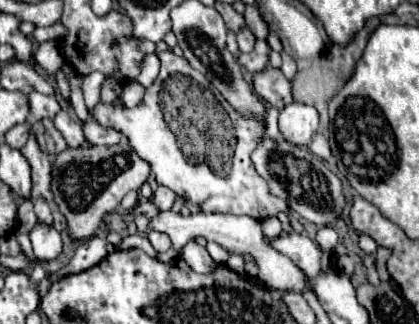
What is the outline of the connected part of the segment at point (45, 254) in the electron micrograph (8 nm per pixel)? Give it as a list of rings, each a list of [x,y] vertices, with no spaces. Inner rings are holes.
[[[38,223],[30,231],[30,241],[38,261],[54,261],[62,253],[62,239],[54,227]]]

